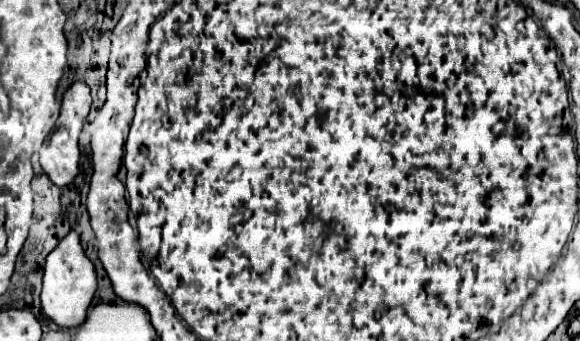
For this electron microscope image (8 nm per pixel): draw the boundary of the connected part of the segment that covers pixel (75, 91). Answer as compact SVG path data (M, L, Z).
M76 81L72 83L72 87L64 93L62 99L62 109L60 109L60 117L56 121L56 131L50 135L50 141L44 149L40 149L40 165L44 169L44 173L50 177L50 181L56 187L66 187L74 181L74 177L80 171L80 149L78 149L78 137L82 131L82 123L90 111L92 105L92 97L90 97L90 89L84 81Z

